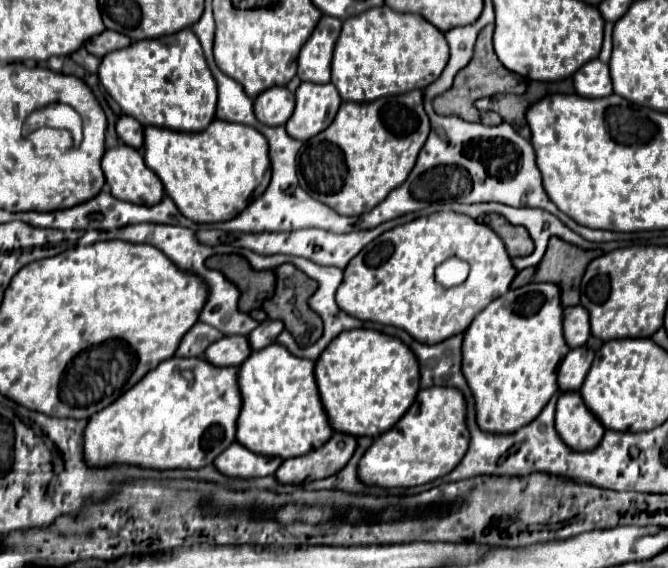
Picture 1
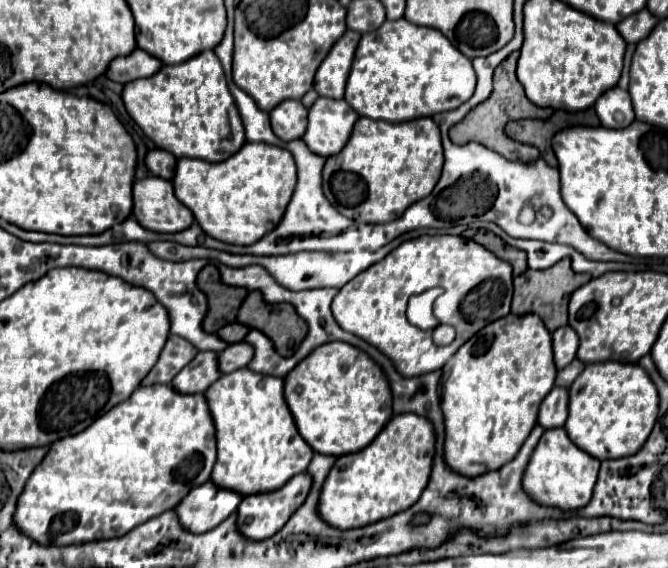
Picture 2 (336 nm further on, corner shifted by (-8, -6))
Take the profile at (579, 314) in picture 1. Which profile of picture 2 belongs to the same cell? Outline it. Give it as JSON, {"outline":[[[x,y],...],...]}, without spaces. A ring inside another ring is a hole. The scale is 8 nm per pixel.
{"outline":[[[569,325],[553,331],[553,355],[555,355],[555,365],[557,369],[567,367],[579,349],[579,337],[575,331],[571,331]]]}

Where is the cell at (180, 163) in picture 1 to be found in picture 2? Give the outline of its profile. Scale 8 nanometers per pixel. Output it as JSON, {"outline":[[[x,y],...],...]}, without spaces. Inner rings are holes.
{"outline":[[[245,143],[221,163],[179,159],[173,177],[177,199],[193,211],[201,229],[213,239],[233,245],[251,245],[271,231],[283,217],[295,183],[297,171],[291,153],[269,143]]]}

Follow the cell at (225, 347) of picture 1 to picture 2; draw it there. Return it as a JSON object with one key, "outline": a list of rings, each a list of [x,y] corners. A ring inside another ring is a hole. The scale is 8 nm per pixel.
{"outline":[[[201,351],[187,367],[183,367],[183,371],[171,381],[171,385],[183,393],[205,393],[209,385],[213,385],[219,377],[219,353]]]}

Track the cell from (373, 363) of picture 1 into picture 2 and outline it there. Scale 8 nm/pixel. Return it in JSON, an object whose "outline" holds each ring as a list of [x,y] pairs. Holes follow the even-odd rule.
{"outline":[[[333,341],[311,351],[287,377],[285,399],[301,437],[323,455],[347,455],[367,447],[391,419],[391,387],[383,369],[361,349]]]}

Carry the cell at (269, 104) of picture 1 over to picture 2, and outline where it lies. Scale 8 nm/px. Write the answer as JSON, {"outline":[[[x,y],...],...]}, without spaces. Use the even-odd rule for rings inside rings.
{"outline":[[[287,99],[279,103],[269,113],[269,117],[271,117],[273,133],[283,141],[301,139],[307,129],[307,109],[303,107],[301,101],[295,99]]]}

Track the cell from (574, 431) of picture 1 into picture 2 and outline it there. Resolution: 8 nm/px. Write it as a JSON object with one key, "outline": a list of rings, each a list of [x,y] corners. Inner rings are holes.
{"outline":[[[563,427],[547,429],[531,455],[531,461],[523,477],[523,489],[541,505],[579,509],[589,503],[593,495],[593,485],[597,481],[597,473],[599,473],[599,459],[591,457],[587,451],[573,445]]]}

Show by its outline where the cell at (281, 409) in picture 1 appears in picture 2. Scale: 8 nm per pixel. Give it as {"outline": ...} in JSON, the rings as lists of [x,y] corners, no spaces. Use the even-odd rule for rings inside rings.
{"outline":[[[249,367],[237,369],[233,373],[221,375],[207,391],[205,397],[209,401],[211,417],[217,429],[217,463],[213,467],[211,481],[219,487],[227,487],[233,491],[239,491],[241,495],[251,495],[259,491],[271,491],[285,485],[293,475],[299,475],[307,471],[307,465],[311,463],[311,457],[315,451],[307,445],[307,441],[299,435],[293,415],[289,411],[289,405],[285,401],[285,383],[281,377],[263,375],[257,371],[251,371]]]}

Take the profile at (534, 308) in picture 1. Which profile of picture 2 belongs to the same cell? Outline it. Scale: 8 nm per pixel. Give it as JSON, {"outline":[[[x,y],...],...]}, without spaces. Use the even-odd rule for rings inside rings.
{"outline":[[[535,313],[507,315],[485,325],[473,335],[443,367],[441,375],[441,409],[445,415],[445,461],[457,473],[475,477],[495,471],[509,463],[537,425],[535,417],[543,397],[553,389],[557,367],[553,361],[551,331]]]}

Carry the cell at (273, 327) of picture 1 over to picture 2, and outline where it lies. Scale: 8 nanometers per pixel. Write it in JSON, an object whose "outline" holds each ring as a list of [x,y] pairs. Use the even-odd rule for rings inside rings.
{"outline":[[[241,341],[241,343],[233,343],[229,345],[225,351],[221,351],[219,355],[219,367],[223,373],[231,373],[231,371],[237,371],[241,367],[247,367],[253,359],[255,351],[249,343]]]}

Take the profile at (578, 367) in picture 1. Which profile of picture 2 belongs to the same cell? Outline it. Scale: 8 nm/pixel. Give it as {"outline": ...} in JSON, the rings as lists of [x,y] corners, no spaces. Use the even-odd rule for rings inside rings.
{"outline":[[[553,387],[551,393],[543,399],[537,423],[545,429],[563,427],[567,421],[567,405],[569,405],[569,389],[567,387]]]}

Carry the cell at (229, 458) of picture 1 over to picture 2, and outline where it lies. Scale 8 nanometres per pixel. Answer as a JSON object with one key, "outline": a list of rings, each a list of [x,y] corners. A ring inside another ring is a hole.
{"outline":[[[207,481],[207,485],[191,489],[191,493],[187,493],[175,511],[179,513],[183,527],[193,533],[205,533],[235,513],[241,499],[241,493],[217,487],[213,481]]]}

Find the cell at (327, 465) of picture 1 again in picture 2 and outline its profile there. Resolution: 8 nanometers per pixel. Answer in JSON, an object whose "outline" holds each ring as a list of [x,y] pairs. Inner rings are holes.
{"outline":[[[299,473],[293,479],[289,479],[281,489],[267,491],[267,493],[257,493],[257,495],[247,495],[237,509],[239,531],[249,539],[271,537],[271,533],[277,533],[285,525],[285,521],[289,521],[291,513],[295,513],[295,509],[299,509],[299,505],[303,505],[303,501],[307,499],[307,493],[311,491],[311,485],[313,485],[311,475],[309,473]]]}

